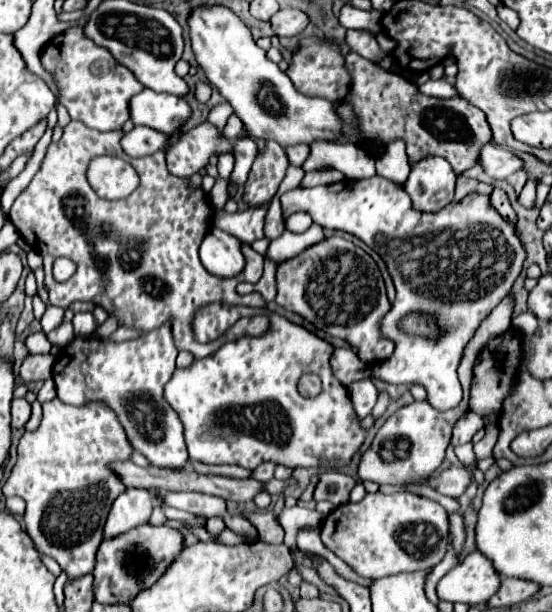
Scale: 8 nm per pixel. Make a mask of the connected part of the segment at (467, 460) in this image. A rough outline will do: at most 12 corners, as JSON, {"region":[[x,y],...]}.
{"region":[[472,444],[456,448],[458,460],[466,466],[474,462]]}

